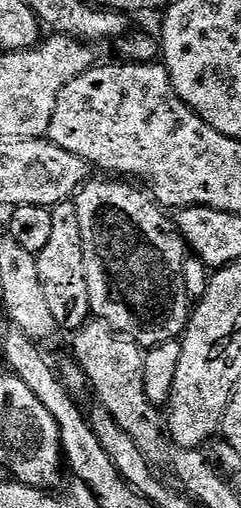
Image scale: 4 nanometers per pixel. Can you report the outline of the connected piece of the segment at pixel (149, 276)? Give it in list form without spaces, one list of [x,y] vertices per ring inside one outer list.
[[[113,181],[117,183],[93,183],[86,182],[85,186],[77,192],[75,202],[77,205],[77,216],[83,229],[83,265],[85,266],[85,280],[87,281],[87,293],[91,297],[90,312],[100,322],[106,323],[112,331],[125,336],[133,343],[138,343],[143,349],[158,347],[164,343],[180,340],[184,336],[185,329],[189,325],[191,314],[191,300],[187,293],[187,285],[184,284],[184,265],[187,258],[185,240],[182,239],[180,231],[177,230],[174,220],[169,219],[164,210],[144,190],[136,191],[133,187],[127,187],[126,182]]]

